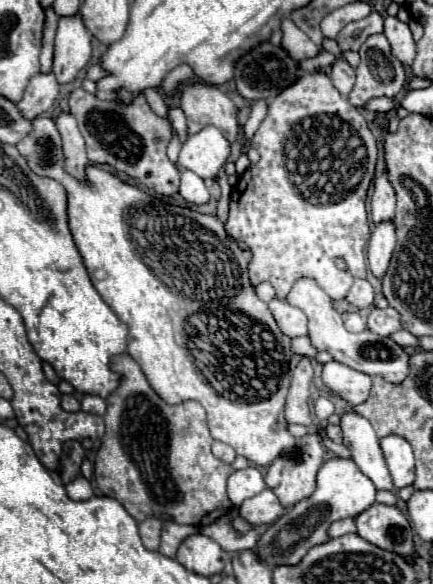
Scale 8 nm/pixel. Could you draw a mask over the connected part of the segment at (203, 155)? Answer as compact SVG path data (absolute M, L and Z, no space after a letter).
M206 125L182 145L178 163L202 179L214 179L230 157L230 143L220 129Z

